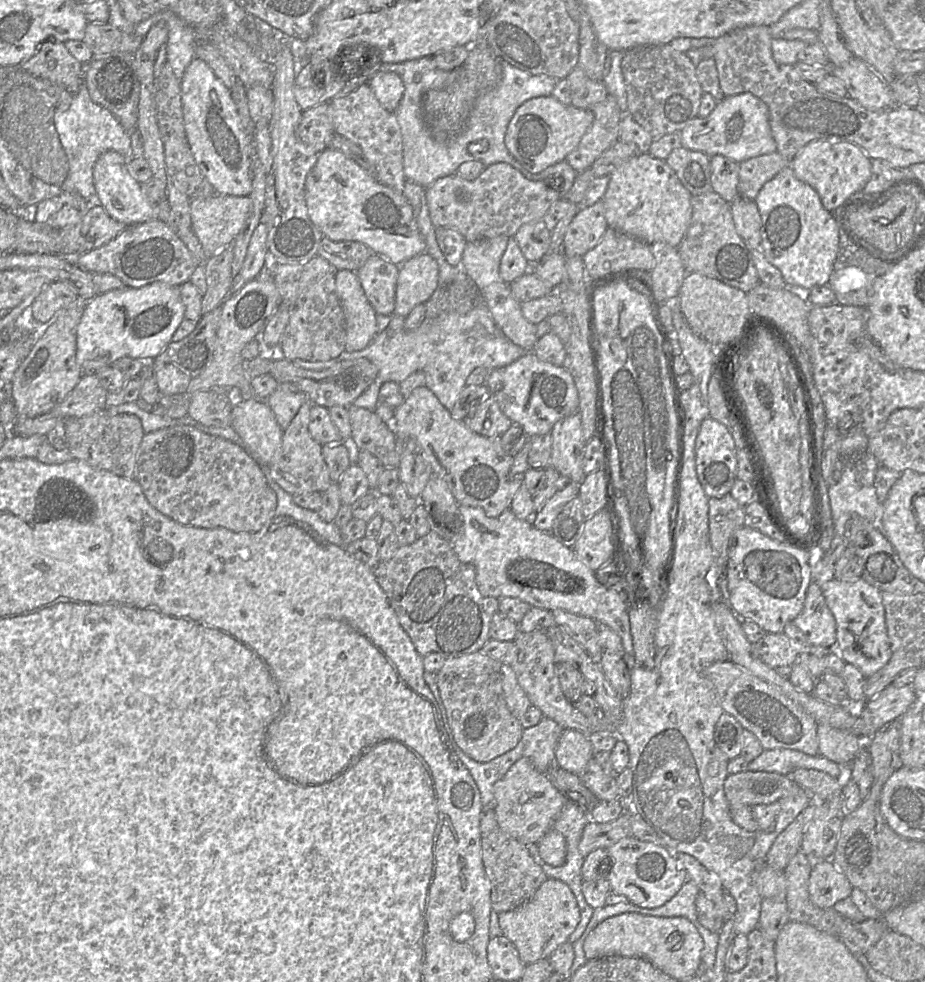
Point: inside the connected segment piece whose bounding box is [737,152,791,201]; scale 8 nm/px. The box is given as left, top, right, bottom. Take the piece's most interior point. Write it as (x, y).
(753, 173)

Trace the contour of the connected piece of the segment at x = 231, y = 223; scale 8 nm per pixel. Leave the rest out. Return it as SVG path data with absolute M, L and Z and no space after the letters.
M214 194L190 201L191 229L199 240L206 258L227 245L232 245L243 228L252 208L249 196Z

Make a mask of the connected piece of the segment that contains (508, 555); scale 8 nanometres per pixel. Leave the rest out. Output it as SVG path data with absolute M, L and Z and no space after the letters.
M459 505L460 526L450 539L459 560L475 568L475 582L484 597L517 598L531 607L549 611L560 609L591 618L618 634L623 660L629 670L635 665L628 609L631 599L617 590L600 584L592 571L550 532L537 530L531 520L515 516L510 508L500 516L488 517L478 507Z

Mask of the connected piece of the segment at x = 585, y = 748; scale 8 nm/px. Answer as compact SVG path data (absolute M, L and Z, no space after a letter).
M564 729L555 750L555 765L574 774L579 774L594 756L592 745L587 737L589 734L574 729Z

